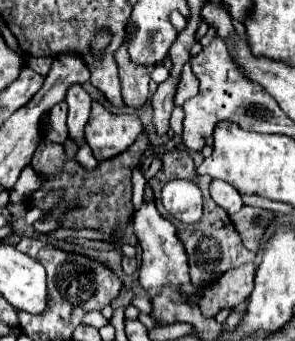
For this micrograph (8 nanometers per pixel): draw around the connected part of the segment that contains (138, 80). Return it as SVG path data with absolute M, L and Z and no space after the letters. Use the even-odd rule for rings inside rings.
M129 19L127 23L127 39L123 41L121 49L115 51L115 61L119 67L119 81L121 81L121 93L123 93L123 101L126 105L140 109L145 99L149 97L149 75L153 71L153 67L145 67L145 65L137 65L131 61L129 57L129 39L135 33L137 25Z

